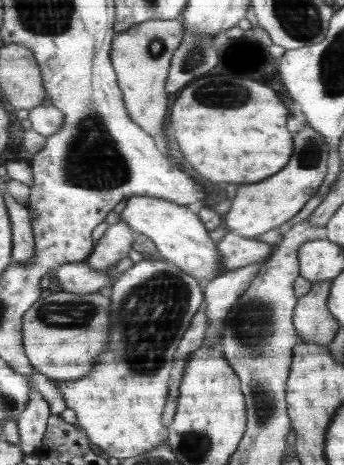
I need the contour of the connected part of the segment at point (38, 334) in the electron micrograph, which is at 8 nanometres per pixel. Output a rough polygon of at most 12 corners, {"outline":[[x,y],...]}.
{"outline":[[107,291],[44,293],[27,356],[59,381],[109,350]]}

